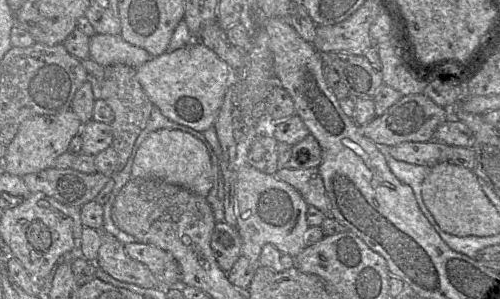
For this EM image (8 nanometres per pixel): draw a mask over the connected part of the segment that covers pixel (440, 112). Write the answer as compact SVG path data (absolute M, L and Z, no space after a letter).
M410 94L403 96L389 107L381 116L375 116L368 123L361 125L363 135L377 145L393 147L402 142L426 142L434 139L434 133L439 125L450 117L450 110L436 104L425 94Z

